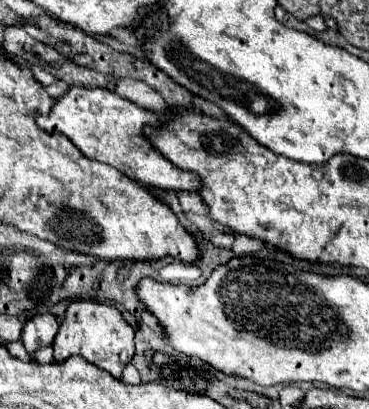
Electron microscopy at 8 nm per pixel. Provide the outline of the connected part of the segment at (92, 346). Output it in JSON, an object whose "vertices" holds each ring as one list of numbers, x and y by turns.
{"vertices":[[73,301,65,311,57,337,53,341,53,349,57,363,69,359,71,355,81,355,85,361,111,373,115,379,121,379,125,365,131,363,133,357,133,327,111,305,95,301]]}

